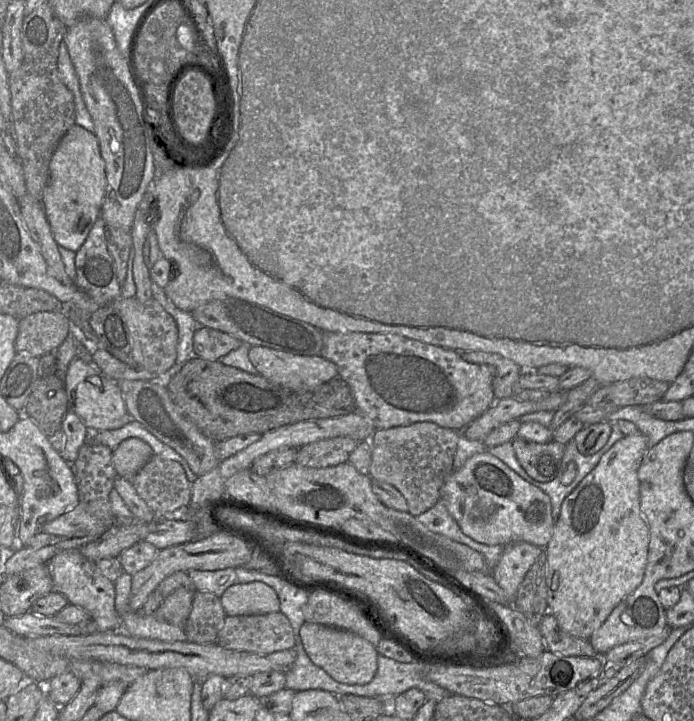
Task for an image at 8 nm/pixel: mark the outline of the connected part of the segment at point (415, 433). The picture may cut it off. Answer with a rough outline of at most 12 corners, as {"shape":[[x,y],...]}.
{"shape":[[376,430],[369,476],[417,517],[439,502],[460,431]]}

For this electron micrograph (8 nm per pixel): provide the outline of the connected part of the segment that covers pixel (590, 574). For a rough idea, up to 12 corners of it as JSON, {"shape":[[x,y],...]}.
{"shape":[[638,432],[564,499],[548,610],[589,638],[642,583]]}

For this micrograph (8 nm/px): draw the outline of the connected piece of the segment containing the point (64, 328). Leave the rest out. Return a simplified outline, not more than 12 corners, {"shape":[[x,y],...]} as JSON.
{"shape":[[61,312],[18,320],[15,351],[41,357],[73,331]]}

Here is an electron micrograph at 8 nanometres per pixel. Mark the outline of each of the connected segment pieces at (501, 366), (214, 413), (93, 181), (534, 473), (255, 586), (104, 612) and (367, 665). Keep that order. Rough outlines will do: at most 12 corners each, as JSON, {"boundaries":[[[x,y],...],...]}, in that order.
{"boundaries":[[[461,352],[471,364],[495,367],[496,400],[518,392],[524,371],[515,362],[489,352]],[[197,357],[166,388],[214,442],[357,412],[341,378],[297,392]],[[75,123],[59,141],[41,204],[77,251],[100,217],[105,161]],[[514,438],[519,463],[542,483],[555,479],[566,445]],[[262,582],[235,583],[219,597],[226,616],[279,612]],[[79,549],[46,566],[53,590],[100,631],[122,626],[114,582]],[[305,622],[312,663],[339,683],[365,685],[376,647],[356,634]]]}

